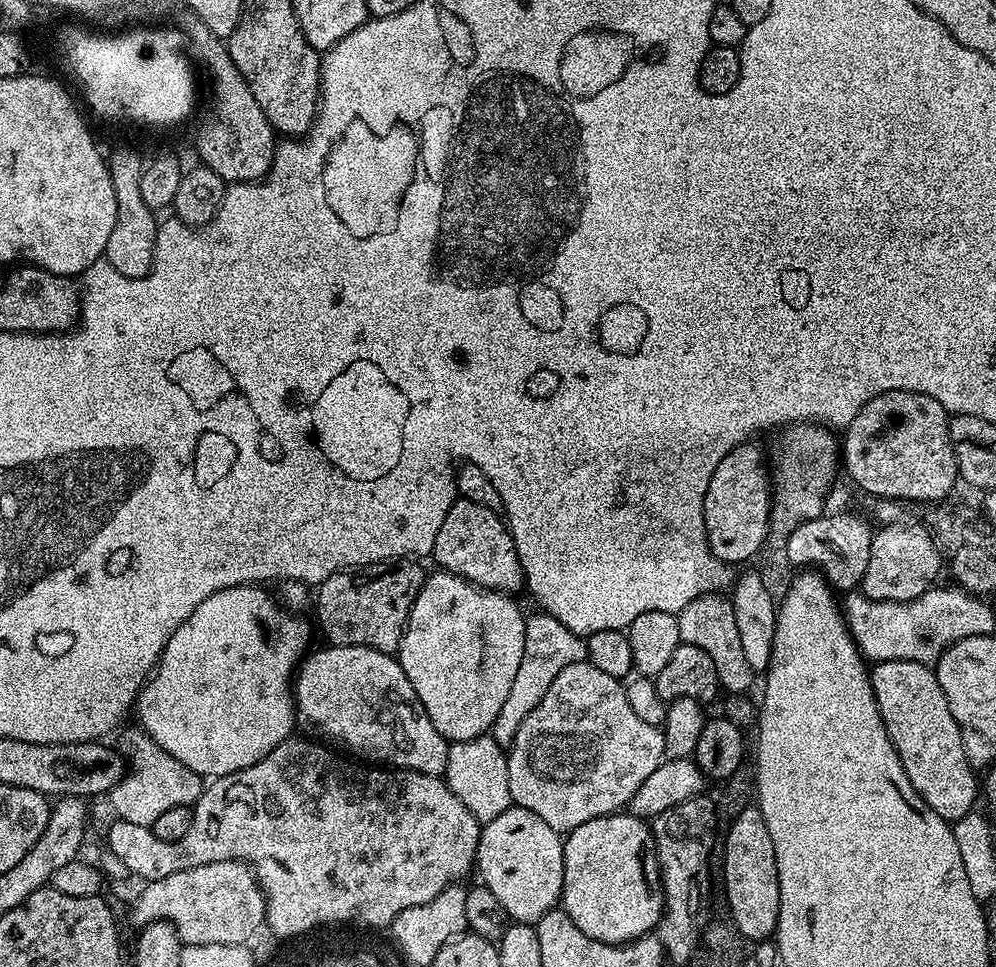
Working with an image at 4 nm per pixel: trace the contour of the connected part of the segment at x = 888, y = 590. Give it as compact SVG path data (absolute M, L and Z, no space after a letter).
M927 523L888 524L881 532L879 529L873 535L870 562L866 566L859 591L882 602L913 600L937 583L940 560L942 564L942 552L938 547L937 537L930 531Z

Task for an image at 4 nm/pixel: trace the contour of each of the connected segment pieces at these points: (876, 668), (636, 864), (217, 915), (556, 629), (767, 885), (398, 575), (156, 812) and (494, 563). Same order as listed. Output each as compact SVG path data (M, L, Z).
M899 660L881 664L873 663L870 675L874 698L878 702L878 710L882 722L886 726L886 734L892 739L892 745L896 748L898 758L906 770L906 778L910 778L914 790L918 790L918 794L924 799L926 806L930 810L934 810L934 814L938 814L949 822L955 822L966 813L973 811L977 807L978 776L972 763L966 758L958 722L954 722L954 714L950 714L946 694L942 694L942 686L938 686L935 671L927 664Z
M613 814L590 818L590 822L582 822L573 832L563 837L564 841L564 895L562 897L562 910L590 938L607 944L626 944L629 940L637 940L640 936L649 935L659 925L660 918L664 914L664 891L660 885L660 867L656 857L656 843L652 837L651 827L639 816L631 814Z
M242 860L210 862L166 878L149 880L132 904L136 926L169 920L184 944L248 944L251 936L265 923L264 891L252 869Z
M536 610L533 616L529 615L524 621L526 626L526 646L522 650L522 663L518 665L518 675L510 685L510 694L506 697L506 702L502 706L502 711L498 713L498 718L494 718L490 735L496 739L504 749L509 749L514 742L514 734L518 734L518 726L526 722L526 714L546 698L546 690L550 690L550 682L579 660L588 658L588 642L585 637L574 634L558 622L550 613L543 610Z
M749 806L741 810L737 816L731 817L730 823L732 824L728 828L728 833L723 833L722 836L722 848L724 844L724 892L728 895L728 908L732 911L730 915L731 923L734 925L737 932L745 941L755 942L758 940L769 939L775 933L778 926L778 910L780 909L780 887L778 886L778 866L776 865L776 859L774 858L774 842L770 838L770 830L766 830L766 818L762 818L759 807Z
M412 558L385 564L369 564L367 568L341 570L330 574L315 589L316 620L329 645L353 644L379 652L395 653L402 642L404 627L414 598L422 590L426 569Z
M133 726L133 728L126 729L124 733L122 732L119 733L119 736L121 736L118 748L130 761L130 767L125 771L123 778L114 785L110 793L112 808L116 811L115 815L126 822L138 822L139 824L151 826L154 818L159 818L164 811L170 810L174 806L195 805L196 799L200 797L200 793L206 787L201 776L194 770L190 770L190 766L178 762L178 758L174 758L169 752L162 750L162 746L155 744L143 728Z
M459 498L453 500L442 527L438 529L438 538L434 538L430 556L440 563L437 565L443 571L461 576L480 588L505 594L516 594L524 588L524 571L507 523L497 509L487 508L484 504Z

